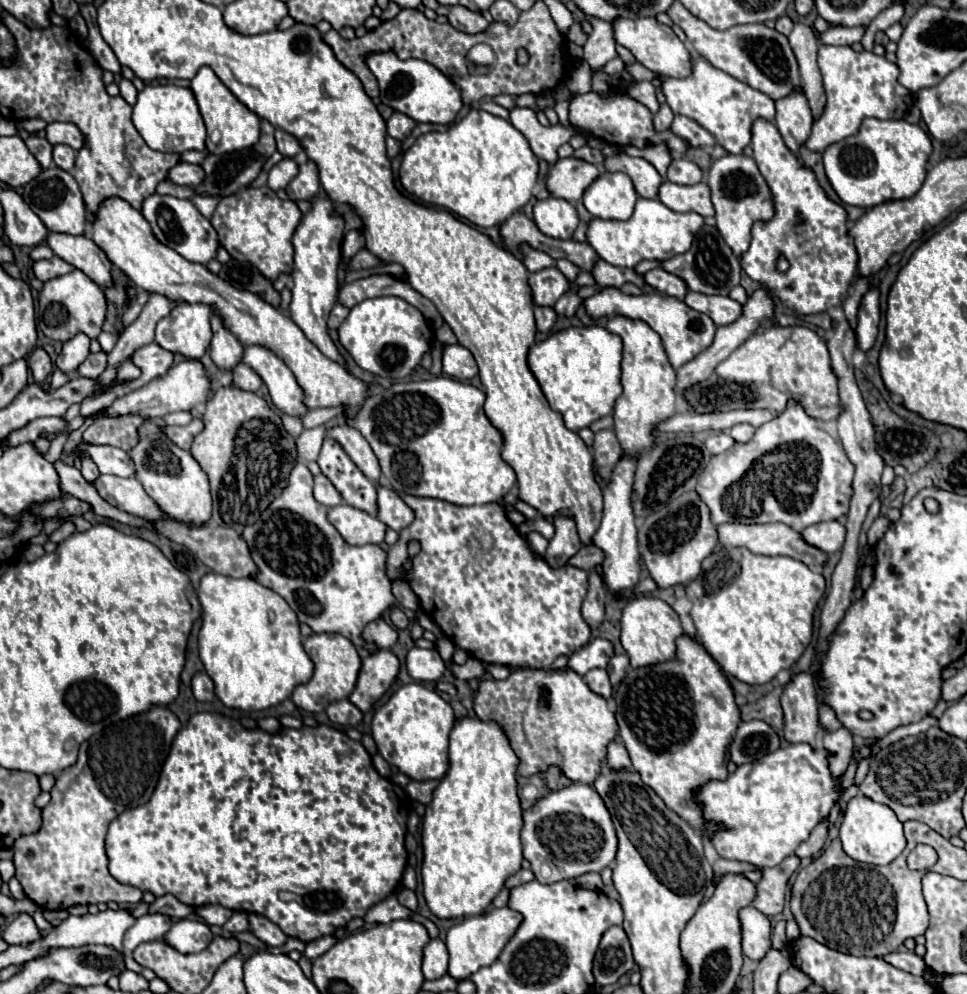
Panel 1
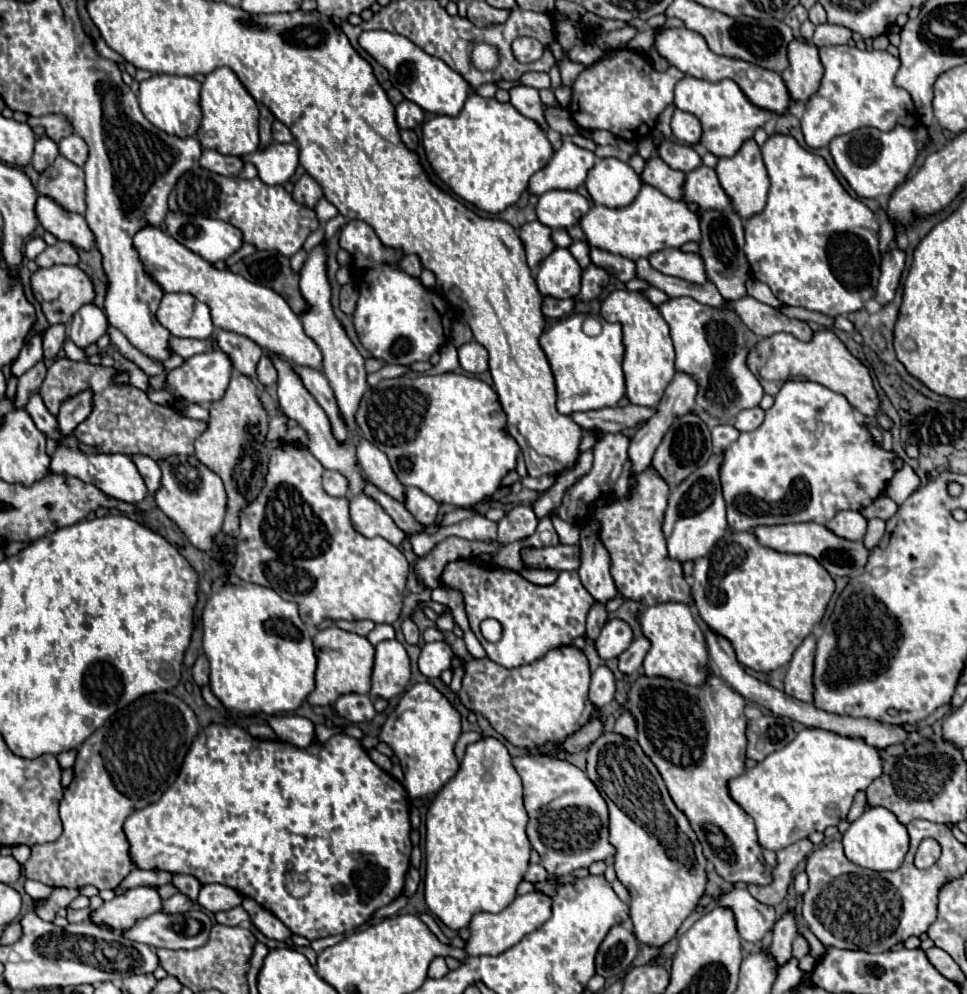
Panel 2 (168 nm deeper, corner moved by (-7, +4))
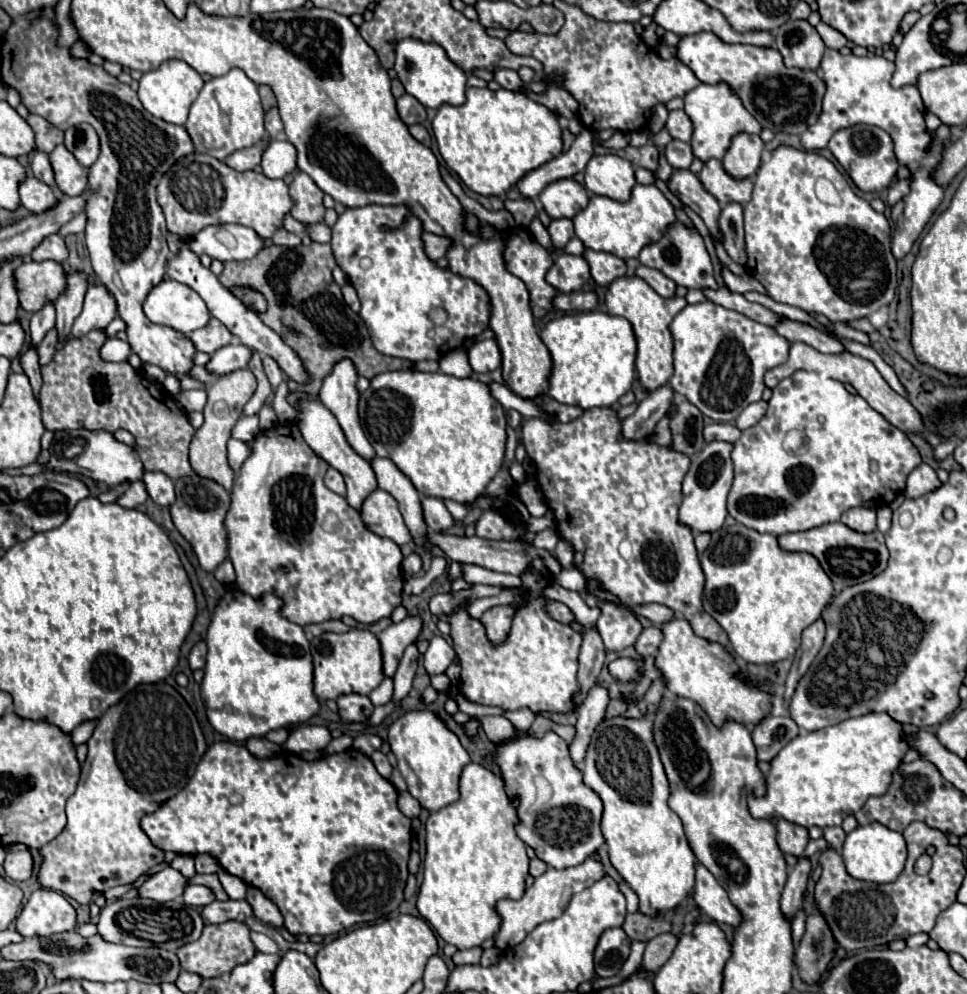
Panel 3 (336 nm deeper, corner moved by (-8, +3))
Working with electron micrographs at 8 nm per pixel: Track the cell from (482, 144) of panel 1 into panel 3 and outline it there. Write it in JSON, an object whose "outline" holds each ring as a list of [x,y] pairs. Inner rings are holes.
{"outline":[[[468,87],[462,105],[440,105],[432,131],[448,169],[480,195],[504,195],[528,171],[562,153],[558,115],[520,91]]]}

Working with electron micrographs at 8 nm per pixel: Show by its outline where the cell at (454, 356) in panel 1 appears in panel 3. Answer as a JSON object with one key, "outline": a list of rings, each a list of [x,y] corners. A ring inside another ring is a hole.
{"outline":[[[482,339],[474,343],[468,353],[468,359],[476,373],[490,373],[502,365],[502,353],[494,339]]]}

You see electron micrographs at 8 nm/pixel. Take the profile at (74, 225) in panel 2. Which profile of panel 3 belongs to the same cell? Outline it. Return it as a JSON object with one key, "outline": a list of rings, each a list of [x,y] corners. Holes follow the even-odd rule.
{"outline":[[[26,175],[24,181],[20,181],[18,193],[20,193],[20,203],[32,213],[42,213],[44,209],[56,205],[56,193],[32,175]]]}

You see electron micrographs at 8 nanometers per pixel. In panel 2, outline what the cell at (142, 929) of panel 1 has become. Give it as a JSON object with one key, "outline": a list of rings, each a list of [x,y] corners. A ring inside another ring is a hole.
{"outline":[[[175,894],[169,900],[163,902],[161,912],[171,912],[171,914],[179,914],[179,912],[187,912],[195,906],[195,902],[191,902],[189,898],[185,898],[183,894]]]}

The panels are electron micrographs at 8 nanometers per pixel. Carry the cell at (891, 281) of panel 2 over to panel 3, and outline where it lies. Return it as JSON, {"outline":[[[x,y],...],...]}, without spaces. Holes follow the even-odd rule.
{"outline":[[[826,49],[820,69],[824,71],[826,95],[822,103],[822,115],[816,125],[806,129],[800,135],[802,147],[806,151],[824,149],[830,137],[844,127],[852,127],[858,123],[876,125],[884,129],[894,141],[894,153],[900,165],[910,169],[910,193],[892,205],[892,221],[894,221],[894,237],[892,237],[892,253],[896,259],[902,259],[922,233],[924,225],[930,221],[934,209],[944,199],[944,187],[936,183],[932,173],[942,161],[944,143],[950,139],[950,127],[940,125],[938,131],[930,133],[924,123],[924,103],[914,85],[894,89],[890,85],[894,63],[884,57],[856,57],[856,55],[840,55],[838,51]]]}

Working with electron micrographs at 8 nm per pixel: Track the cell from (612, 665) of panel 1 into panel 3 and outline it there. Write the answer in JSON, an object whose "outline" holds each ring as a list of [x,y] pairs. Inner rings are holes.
{"outline":[[[652,625],[648,629],[644,629],[636,641],[636,651],[640,653],[640,657],[650,657],[650,655],[656,655],[656,649],[660,647],[662,643],[662,633],[660,633],[660,627]]]}

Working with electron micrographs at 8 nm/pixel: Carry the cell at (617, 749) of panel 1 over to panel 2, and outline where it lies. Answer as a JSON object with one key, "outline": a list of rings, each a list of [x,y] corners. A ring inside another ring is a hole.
{"outline":[[[625,712],[625,716],[621,716],[621,720],[617,720],[615,732],[619,732],[621,736],[627,736],[627,740],[635,740],[637,738],[637,732],[633,730],[633,720],[631,720],[629,712]]]}

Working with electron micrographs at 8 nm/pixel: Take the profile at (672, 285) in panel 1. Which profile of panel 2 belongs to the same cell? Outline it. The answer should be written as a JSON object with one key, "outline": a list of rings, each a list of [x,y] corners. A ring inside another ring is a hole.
{"outline":[[[667,248],[667,250],[651,254],[649,262],[655,270],[659,270],[661,274],[667,274],[667,276],[683,278],[683,280],[695,282],[695,284],[703,284],[707,280],[703,262],[697,254],[685,254],[681,250]]]}

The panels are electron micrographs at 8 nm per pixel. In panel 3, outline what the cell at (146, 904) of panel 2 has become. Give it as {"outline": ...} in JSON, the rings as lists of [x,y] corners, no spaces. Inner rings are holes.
{"outline":[[[166,867],[160,873],[152,875],[140,889],[140,897],[150,897],[156,901],[172,901],[182,897],[188,879],[174,867]]]}

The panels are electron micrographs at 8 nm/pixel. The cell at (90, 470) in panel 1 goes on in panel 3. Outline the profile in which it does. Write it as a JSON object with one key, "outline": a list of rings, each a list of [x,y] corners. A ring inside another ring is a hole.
{"outline":[[[94,329],[84,337],[68,337],[64,347],[54,353],[54,359],[42,367],[42,389],[40,389],[40,405],[42,405],[42,421],[44,427],[50,429],[106,429],[118,431],[126,429],[136,437],[136,451],[144,463],[146,471],[160,471],[170,479],[188,477],[192,467],[188,463],[188,443],[194,435],[194,427],[188,423],[186,415],[176,405],[176,399],[164,393],[162,385],[144,379],[144,375],[134,369],[130,363],[110,363],[100,357],[102,345],[108,341],[106,329]]]}

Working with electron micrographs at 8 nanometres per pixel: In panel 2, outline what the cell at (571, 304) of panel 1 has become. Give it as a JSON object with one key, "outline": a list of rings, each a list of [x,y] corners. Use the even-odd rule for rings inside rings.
{"outline":[[[589,266],[583,276],[581,276],[581,290],[579,294],[575,296],[575,300],[581,300],[581,302],[589,302],[593,298],[599,296],[599,292],[603,290],[603,284],[609,282],[609,274],[597,266]]]}

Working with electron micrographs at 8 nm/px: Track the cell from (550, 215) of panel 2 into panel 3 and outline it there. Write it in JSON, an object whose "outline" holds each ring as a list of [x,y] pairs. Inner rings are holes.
{"outline":[[[568,177],[544,187],[540,201],[550,219],[572,219],[576,213],[580,213],[580,209],[584,209],[584,205],[588,205],[588,195],[576,179]]]}

